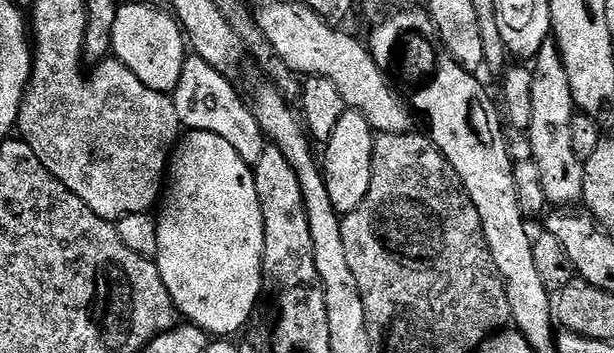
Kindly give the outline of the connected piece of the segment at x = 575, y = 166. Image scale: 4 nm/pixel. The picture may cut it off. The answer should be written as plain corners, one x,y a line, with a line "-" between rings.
546,43
538,51
532,62
533,82
531,95
533,110
529,136
531,160
539,163
539,171
543,171
543,192
547,194
549,205
553,207
573,207
581,201
583,195
582,157
575,155
575,146
571,144
571,119
575,112
571,83
567,81
567,71
563,65
560,51
556,44

